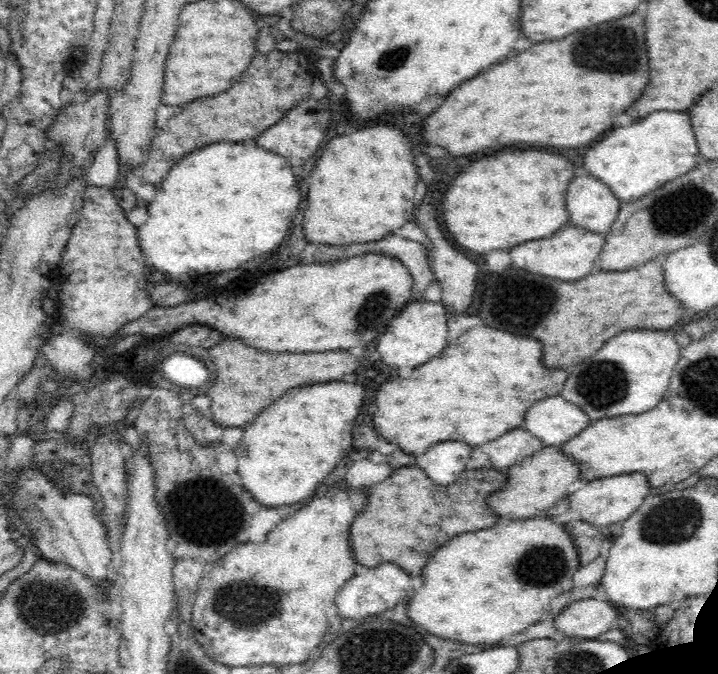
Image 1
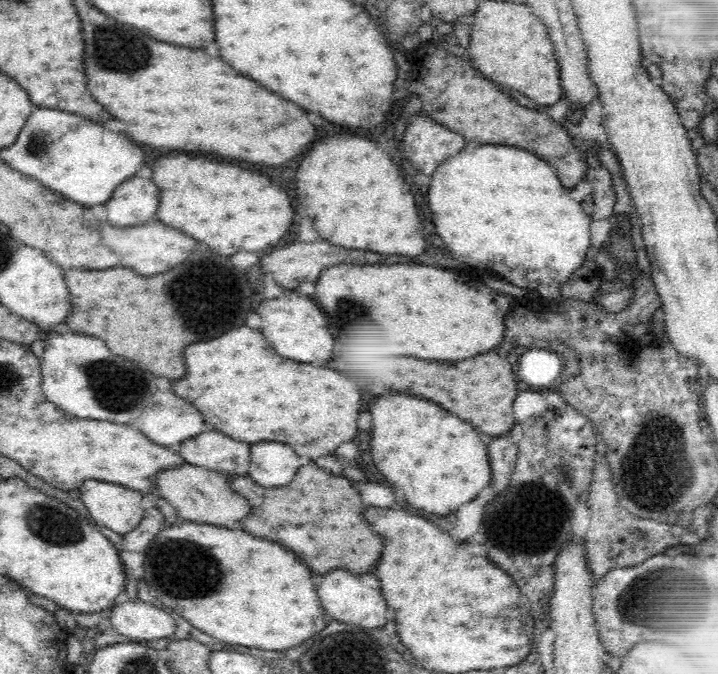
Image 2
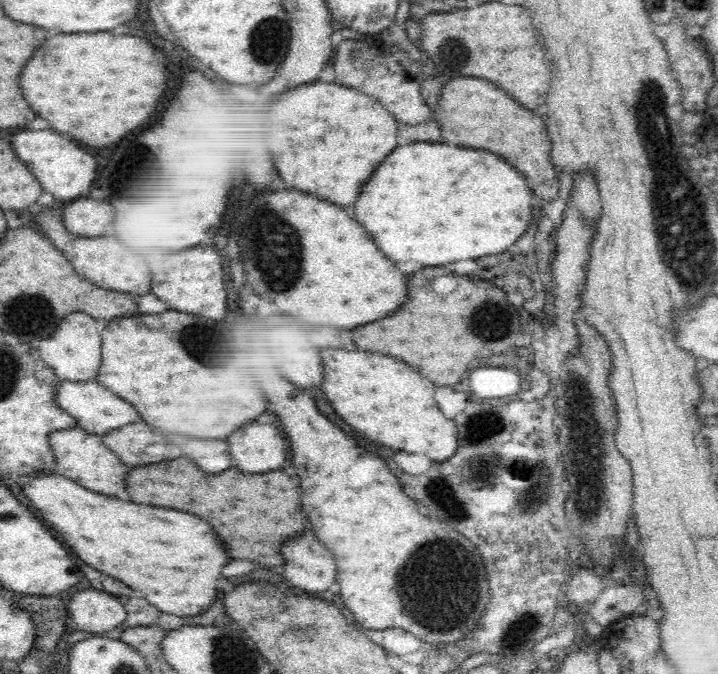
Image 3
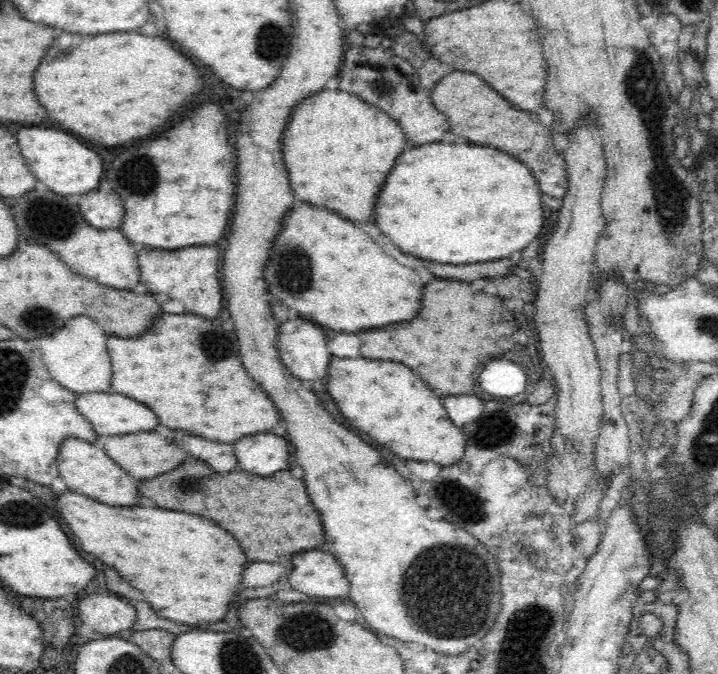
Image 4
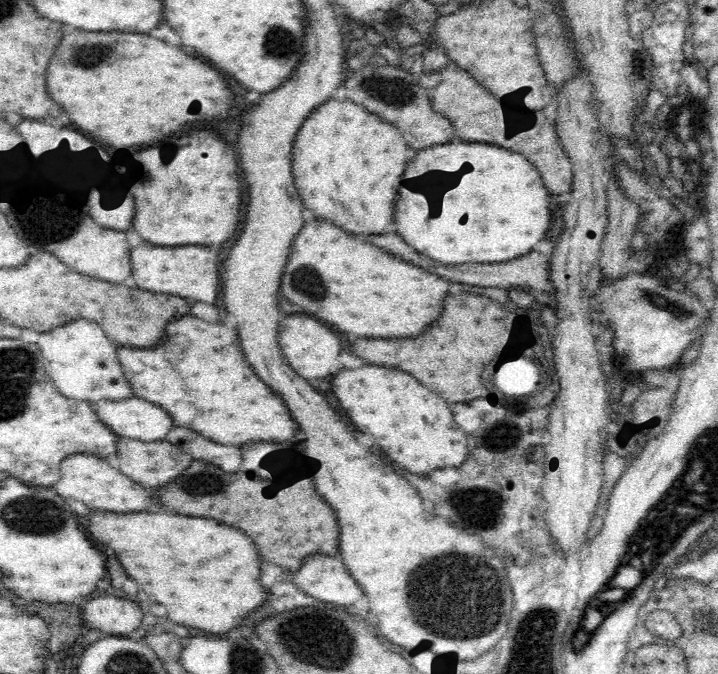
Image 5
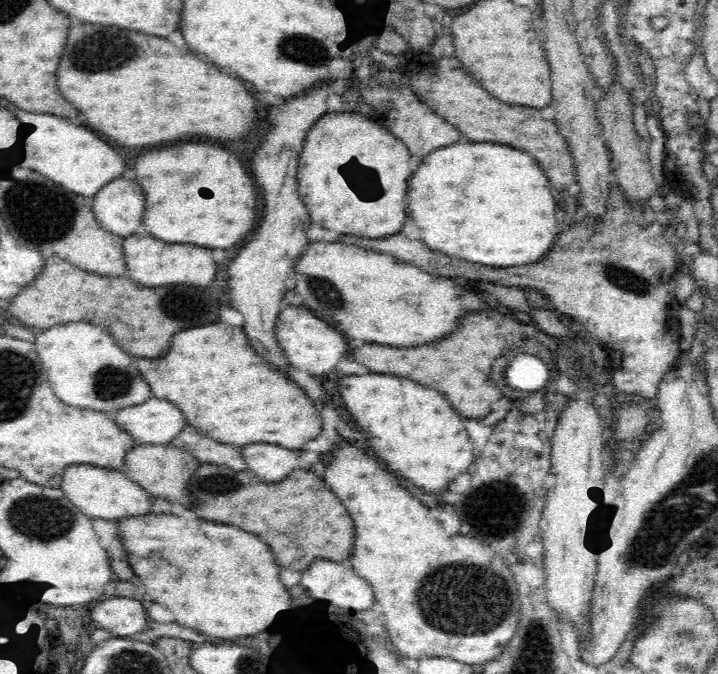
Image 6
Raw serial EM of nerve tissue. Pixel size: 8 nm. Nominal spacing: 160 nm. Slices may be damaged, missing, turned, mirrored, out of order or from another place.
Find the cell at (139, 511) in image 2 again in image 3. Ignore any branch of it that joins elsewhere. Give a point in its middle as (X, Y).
(84, 457)

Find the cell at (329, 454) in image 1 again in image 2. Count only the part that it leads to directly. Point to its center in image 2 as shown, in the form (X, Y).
(440, 462)

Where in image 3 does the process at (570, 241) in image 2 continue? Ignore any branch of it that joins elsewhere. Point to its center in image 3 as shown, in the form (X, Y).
(433, 204)

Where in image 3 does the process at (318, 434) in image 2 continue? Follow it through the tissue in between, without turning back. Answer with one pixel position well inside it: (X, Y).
(185, 376)

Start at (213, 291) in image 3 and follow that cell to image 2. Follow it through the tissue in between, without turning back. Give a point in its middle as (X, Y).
(152, 249)

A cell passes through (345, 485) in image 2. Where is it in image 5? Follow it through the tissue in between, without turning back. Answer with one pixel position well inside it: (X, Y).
(287, 519)

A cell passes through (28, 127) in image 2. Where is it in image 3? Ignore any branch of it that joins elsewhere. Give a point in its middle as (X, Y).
(66, 172)

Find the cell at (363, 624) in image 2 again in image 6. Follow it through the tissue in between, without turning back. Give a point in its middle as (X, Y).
(332, 583)

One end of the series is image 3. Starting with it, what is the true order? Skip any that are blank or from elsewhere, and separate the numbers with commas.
3, 4, 5, 6, 1, 2

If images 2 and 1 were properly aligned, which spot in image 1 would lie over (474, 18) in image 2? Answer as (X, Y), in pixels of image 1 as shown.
(243, 18)

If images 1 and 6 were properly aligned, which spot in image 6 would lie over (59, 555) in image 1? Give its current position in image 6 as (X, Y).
(658, 555)

